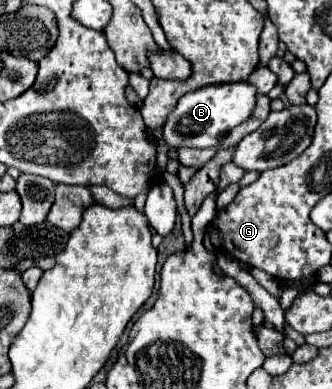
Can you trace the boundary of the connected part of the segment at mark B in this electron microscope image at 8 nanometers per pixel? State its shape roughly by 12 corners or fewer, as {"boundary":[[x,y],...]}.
{"boundary":[[250,82],[184,94],[164,124],[172,148],[216,148],[256,106]]}

